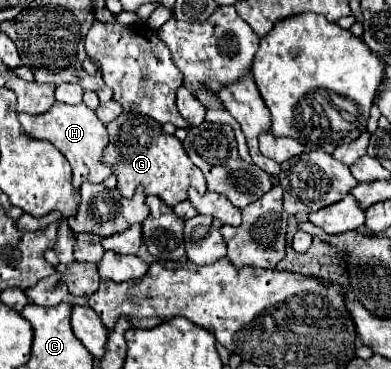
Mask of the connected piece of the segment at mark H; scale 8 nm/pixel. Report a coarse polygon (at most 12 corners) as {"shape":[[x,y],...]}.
{"shape":[[87,105],[21,113],[27,135],[53,143],[73,185],[103,183],[107,129]]}

